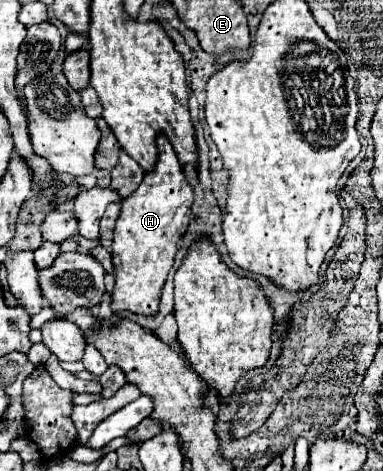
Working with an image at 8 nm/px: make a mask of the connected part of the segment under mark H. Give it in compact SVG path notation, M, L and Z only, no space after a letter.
M165 135L157 137L157 149L159 157L153 169L145 173L141 185L129 197L121 199L121 213L115 225L115 237L111 247L117 279L115 289L111 293L113 311L127 309L143 315L157 313L161 289L177 253L177 241L189 225L193 187L185 179L177 153L165 139Z

